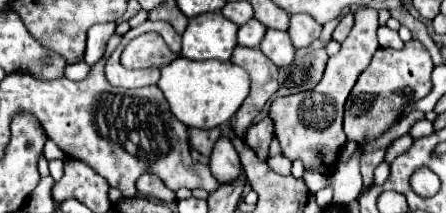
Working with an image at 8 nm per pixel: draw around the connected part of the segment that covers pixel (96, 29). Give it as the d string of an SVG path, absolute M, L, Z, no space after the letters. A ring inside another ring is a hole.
M105 22L105 24L95 24L89 28L87 32L87 50L85 50L85 62L87 64L95 64L103 52L105 52L105 44L107 40L113 36L115 32L115 22Z

